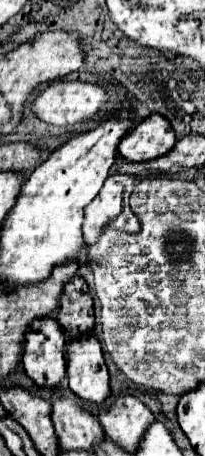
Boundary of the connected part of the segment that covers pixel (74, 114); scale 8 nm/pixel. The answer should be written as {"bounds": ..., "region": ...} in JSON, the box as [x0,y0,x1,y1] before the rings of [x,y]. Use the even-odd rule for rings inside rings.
{"bounds":[33,80,109,126],"region":[[[55,80],[51,82],[33,102],[33,112],[47,124],[55,126],[73,126],[93,118],[109,102],[109,90],[101,84],[81,82],[81,80]]]}

